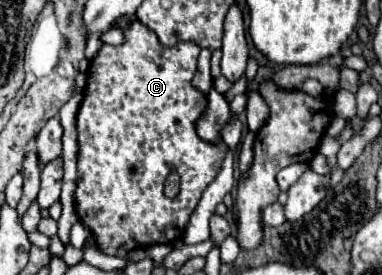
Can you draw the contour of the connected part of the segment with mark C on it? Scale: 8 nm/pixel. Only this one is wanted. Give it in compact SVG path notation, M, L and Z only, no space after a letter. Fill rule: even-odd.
M136 20L136 22L132 22L128 26L128 30L124 30L124 42L120 46L104 44L100 48L98 56L90 64L90 70L88 70L88 88L86 88L86 96L84 96L84 102L82 102L80 112L78 112L78 144L80 144L80 154L78 154L78 188L76 188L76 194L74 196L76 196L76 212L78 212L80 220L82 220L82 224L86 228L90 228L90 232L98 238L98 244L100 244L100 248L102 248L104 254L128 256L134 248L146 248L146 246L160 244L160 242L166 242L166 240L170 240L170 244L176 242L176 240L182 240L184 228L188 224L188 218L194 212L196 204L200 202L202 192L206 190L206 186L220 172L220 166L224 162L224 156L226 156L228 146L224 142L220 142L220 144L202 142L198 138L196 130L194 130L196 120L202 116L202 112L206 108L206 96L200 94L192 86L192 76L196 72L198 54L200 54L200 46L198 44L192 44L192 42L184 42L184 44L178 44L174 48L166 48L166 46L158 44L156 34L152 30L148 30L142 22ZM172 168L176 168L178 174L180 174L180 192L178 192L176 198L166 198L162 194L162 188L164 188L164 180L166 180L166 176L170 174Z

